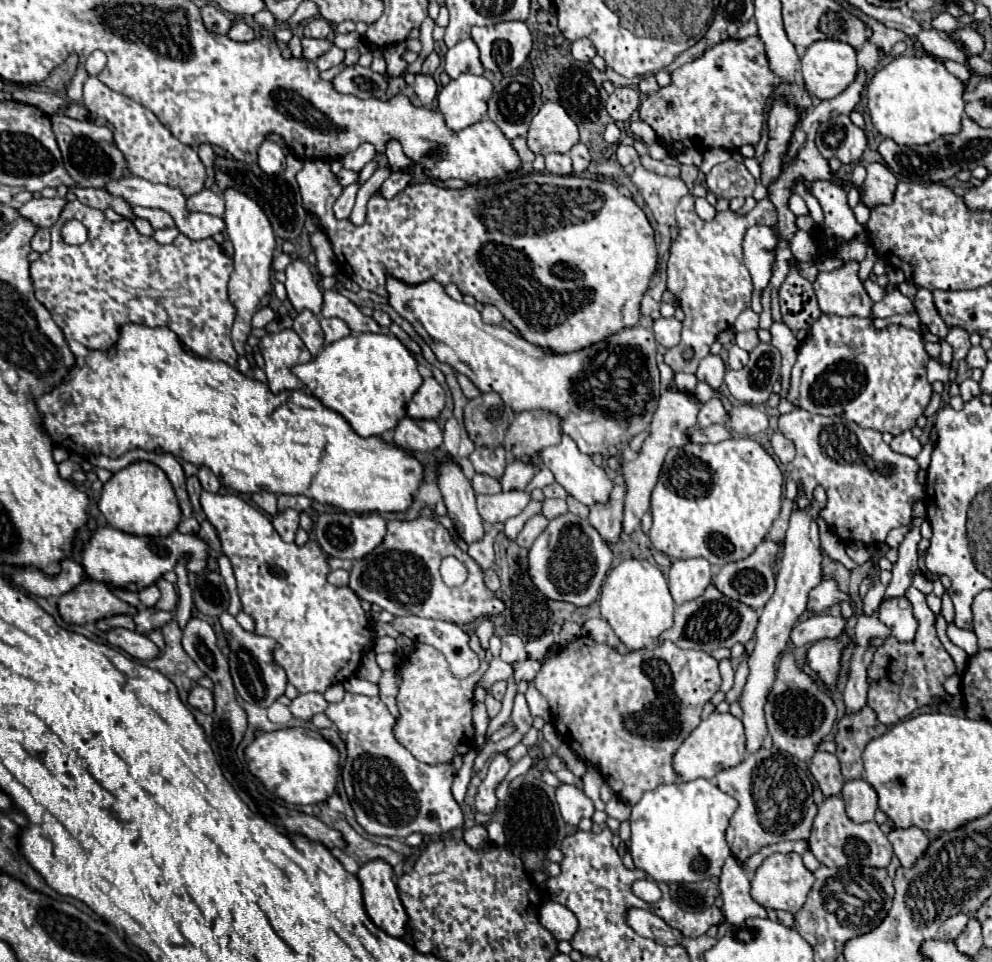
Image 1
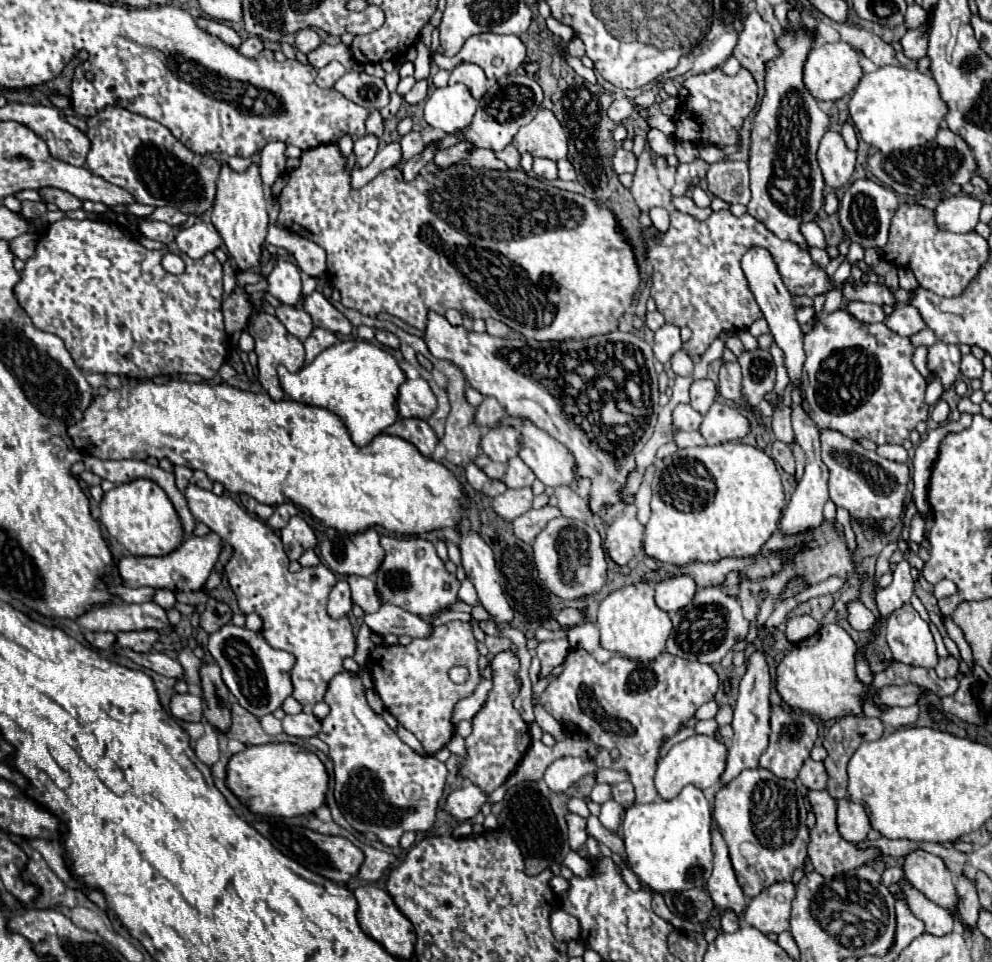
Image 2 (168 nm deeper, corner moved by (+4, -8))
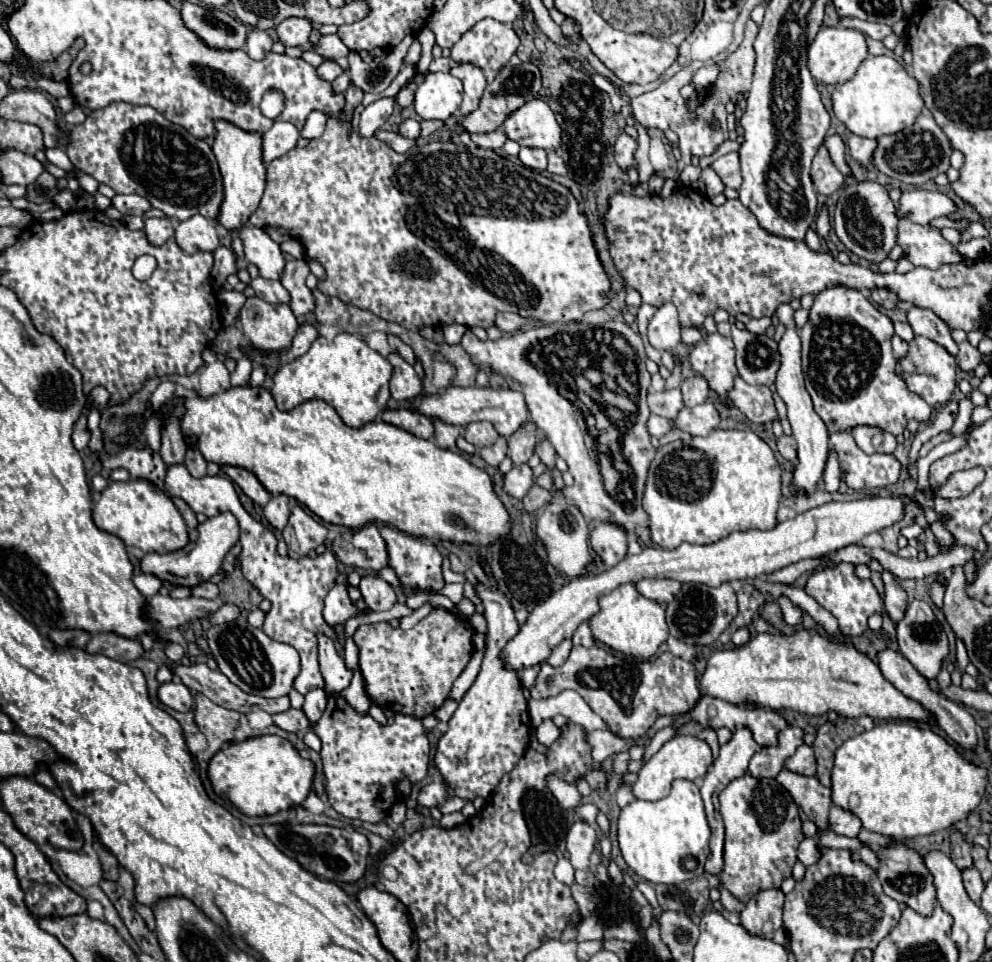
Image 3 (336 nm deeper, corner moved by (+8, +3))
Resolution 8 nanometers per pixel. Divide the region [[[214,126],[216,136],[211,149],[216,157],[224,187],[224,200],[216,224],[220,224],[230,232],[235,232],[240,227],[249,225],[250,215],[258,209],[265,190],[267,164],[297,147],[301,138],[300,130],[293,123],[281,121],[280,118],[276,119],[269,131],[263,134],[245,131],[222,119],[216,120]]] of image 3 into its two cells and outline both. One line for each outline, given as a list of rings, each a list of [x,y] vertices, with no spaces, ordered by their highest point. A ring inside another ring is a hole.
[[[276,119],[269,131],[262,134],[264,164],[269,164],[273,159],[279,159],[296,148],[300,138],[300,130],[293,123]]]
[[[222,119],[216,120],[214,126],[216,136],[211,149],[216,157],[224,187],[224,200],[216,224],[235,232],[240,227],[249,225],[250,215],[258,209],[263,197],[267,176],[267,164],[263,160],[263,139],[258,132],[245,131]]]

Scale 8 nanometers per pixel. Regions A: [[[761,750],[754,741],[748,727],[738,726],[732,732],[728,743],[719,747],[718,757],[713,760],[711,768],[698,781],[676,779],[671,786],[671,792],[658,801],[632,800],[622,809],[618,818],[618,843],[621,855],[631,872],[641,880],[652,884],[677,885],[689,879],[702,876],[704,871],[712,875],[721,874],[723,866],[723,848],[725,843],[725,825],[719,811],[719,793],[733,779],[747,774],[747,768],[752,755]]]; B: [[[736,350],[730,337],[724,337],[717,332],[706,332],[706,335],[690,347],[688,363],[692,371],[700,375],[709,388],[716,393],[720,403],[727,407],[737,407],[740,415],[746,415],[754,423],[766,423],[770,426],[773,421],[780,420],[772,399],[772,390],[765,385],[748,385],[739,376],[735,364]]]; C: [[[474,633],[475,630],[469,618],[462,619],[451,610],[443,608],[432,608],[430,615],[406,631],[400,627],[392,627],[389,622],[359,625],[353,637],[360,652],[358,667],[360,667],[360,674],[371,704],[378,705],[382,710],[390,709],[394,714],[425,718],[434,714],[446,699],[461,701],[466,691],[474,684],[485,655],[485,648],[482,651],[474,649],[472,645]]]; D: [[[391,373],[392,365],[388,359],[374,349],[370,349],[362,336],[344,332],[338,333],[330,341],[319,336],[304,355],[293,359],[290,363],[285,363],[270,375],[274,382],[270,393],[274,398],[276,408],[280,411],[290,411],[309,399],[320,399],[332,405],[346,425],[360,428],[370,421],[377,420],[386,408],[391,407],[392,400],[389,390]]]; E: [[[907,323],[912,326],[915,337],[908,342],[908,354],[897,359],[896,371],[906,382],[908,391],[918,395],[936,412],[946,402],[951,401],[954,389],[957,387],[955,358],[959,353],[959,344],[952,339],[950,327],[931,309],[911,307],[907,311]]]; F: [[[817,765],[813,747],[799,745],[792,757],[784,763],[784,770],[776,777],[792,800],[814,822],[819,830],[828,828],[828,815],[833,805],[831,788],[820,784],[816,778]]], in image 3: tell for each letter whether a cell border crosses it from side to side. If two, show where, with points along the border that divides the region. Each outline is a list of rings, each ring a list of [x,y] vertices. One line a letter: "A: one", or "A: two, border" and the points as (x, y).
A: two, border (698, 781), (697, 785), (710, 830), (708, 853), (704, 863), (705, 870)
B: two, border (739, 376), (734, 380), (733, 386), (727, 393), (733, 404)
C: two, border (474, 649), (467, 663), (453, 681), (449, 697)
D: one
E: two, border (915, 336), (921, 335), (937, 342), (955, 357)
F: two, border (784, 769), (787, 768), (799, 774), (814, 776)

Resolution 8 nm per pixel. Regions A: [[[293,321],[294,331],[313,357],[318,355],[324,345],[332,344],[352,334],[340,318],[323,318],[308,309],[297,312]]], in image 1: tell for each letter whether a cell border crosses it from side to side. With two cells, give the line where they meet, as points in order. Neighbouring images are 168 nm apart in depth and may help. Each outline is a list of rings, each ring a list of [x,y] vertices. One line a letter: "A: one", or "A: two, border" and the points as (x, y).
A: two, border (320, 316), (318, 321), (320, 331), (323, 334), (324, 344)

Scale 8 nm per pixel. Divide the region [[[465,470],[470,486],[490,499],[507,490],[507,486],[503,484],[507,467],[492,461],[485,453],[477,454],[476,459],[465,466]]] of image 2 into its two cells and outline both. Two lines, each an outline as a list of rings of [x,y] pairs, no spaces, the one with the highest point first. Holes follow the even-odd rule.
[[[481,452],[476,455],[476,459],[474,459],[473,462],[482,470],[482,472],[484,472],[484,474],[486,474],[486,476],[489,476],[489,478],[503,481],[507,470],[507,467],[504,464],[492,461],[490,457]]]
[[[474,462],[465,466],[467,482],[476,491],[481,492],[482,495],[493,499],[495,496],[504,493],[507,490],[507,486],[503,484],[503,481],[493,480],[486,476]]]

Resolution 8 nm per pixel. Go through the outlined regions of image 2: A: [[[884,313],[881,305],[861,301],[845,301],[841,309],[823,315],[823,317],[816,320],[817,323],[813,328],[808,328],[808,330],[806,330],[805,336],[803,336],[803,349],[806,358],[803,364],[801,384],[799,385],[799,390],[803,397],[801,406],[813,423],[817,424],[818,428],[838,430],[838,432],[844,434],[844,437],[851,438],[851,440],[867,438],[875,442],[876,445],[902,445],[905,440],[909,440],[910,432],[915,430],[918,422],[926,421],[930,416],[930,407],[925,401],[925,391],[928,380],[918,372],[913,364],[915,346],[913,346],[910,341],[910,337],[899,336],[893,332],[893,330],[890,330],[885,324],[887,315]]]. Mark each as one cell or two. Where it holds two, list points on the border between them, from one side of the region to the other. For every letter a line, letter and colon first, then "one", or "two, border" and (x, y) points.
A: two, border (841, 308), (846, 309), (860, 322), (884, 323)

